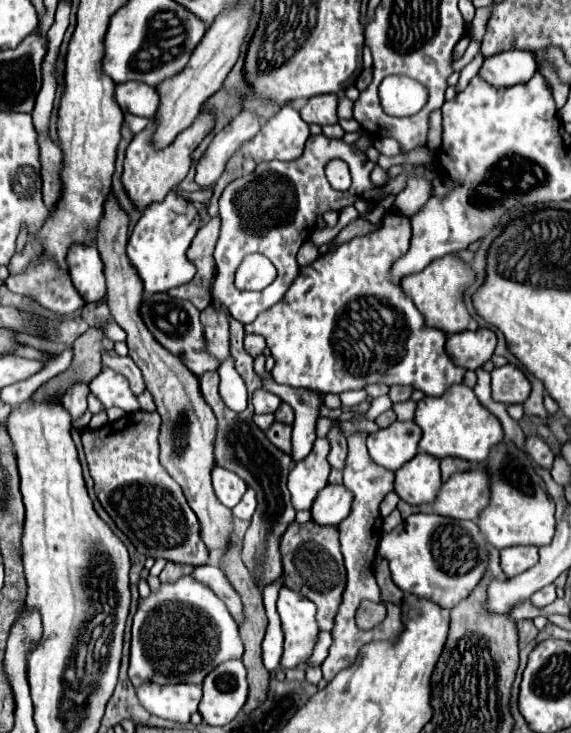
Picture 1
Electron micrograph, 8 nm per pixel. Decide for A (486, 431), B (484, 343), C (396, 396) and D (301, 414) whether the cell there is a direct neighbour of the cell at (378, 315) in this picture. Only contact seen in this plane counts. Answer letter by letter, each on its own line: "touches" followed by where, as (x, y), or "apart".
A: touches (446, 392)
B: touches (450, 357)
C: touches (403, 384)
D: touches (298, 387)

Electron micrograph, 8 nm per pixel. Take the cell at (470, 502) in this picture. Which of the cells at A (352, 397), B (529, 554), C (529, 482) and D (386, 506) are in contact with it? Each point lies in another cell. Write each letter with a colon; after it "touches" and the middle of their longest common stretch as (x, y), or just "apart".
A: apart
B: apart
C: touches (489, 490)
D: apart

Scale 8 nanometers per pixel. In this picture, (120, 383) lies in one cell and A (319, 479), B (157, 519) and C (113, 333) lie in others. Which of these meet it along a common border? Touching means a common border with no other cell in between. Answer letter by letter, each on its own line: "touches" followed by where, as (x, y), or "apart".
A: apart
B: touches (97, 427)
C: apart

